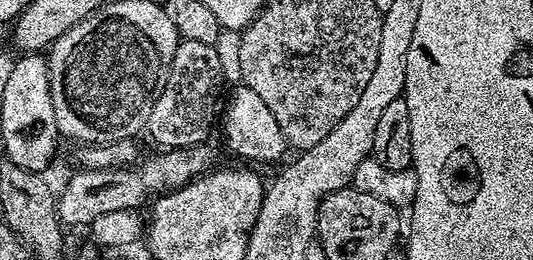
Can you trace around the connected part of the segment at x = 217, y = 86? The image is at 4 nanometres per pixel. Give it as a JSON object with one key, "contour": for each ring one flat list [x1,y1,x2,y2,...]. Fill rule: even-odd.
{"contour":[[181,39,175,49,173,68,164,89,159,93,151,109,147,132,161,149,170,147,194,147,206,142,209,134,219,123,219,112,223,107,221,86,226,86,223,68,214,45,203,45,203,41]]}

